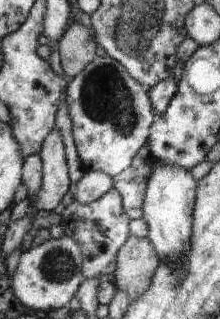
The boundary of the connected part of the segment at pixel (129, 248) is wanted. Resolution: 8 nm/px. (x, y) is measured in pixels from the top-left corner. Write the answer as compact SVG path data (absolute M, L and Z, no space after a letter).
M131 234L119 249L113 285L116 290L126 292L131 303L138 301L150 289L160 263L148 239Z

